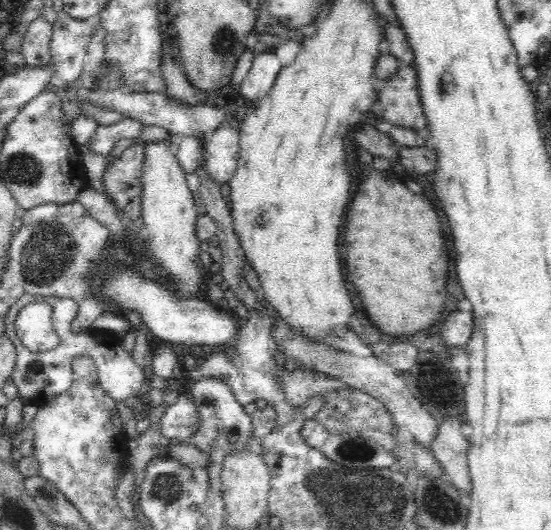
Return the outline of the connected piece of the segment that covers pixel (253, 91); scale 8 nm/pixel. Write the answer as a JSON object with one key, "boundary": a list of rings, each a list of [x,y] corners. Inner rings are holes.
{"boundary":[[[273,49],[255,55],[252,68],[242,83],[242,95],[253,103],[262,101],[264,97],[270,95],[282,69]]]}

